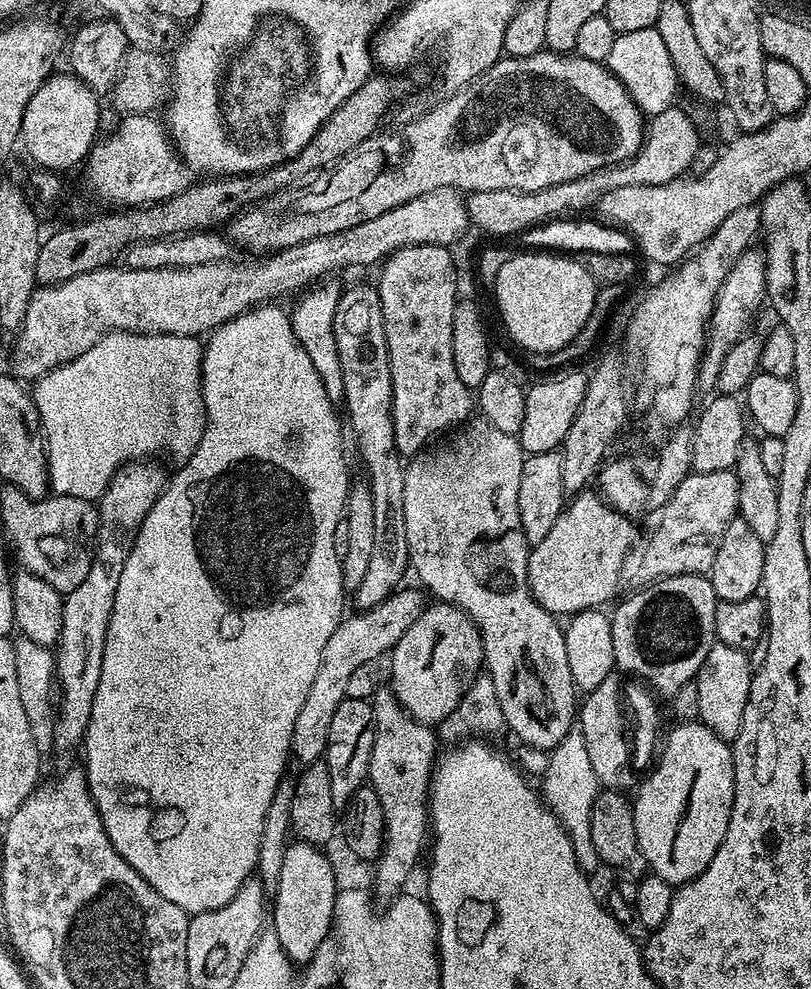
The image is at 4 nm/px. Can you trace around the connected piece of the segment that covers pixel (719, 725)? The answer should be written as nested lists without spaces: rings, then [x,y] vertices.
[[[717,642],[712,645],[710,654],[706,654],[706,662],[702,662],[695,678],[699,723],[706,725],[718,738],[729,742],[738,738],[738,730],[742,730],[742,714],[750,698],[753,671],[748,654],[734,646]]]

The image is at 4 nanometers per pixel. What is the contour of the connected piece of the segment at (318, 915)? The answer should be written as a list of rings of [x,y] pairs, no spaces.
[[[289,843],[282,859],[281,876],[274,889],[276,905],[270,908],[271,931],[276,933],[289,960],[308,962],[316,955],[332,929],[336,894],[334,873],[323,851],[315,844]]]

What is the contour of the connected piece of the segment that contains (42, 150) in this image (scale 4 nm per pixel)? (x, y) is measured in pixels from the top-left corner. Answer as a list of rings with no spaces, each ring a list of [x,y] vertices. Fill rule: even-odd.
[[[52,73],[35,91],[27,103],[20,128],[22,148],[38,168],[63,172],[77,165],[79,167],[92,151],[99,133],[99,97],[88,84],[82,82],[75,73]]]

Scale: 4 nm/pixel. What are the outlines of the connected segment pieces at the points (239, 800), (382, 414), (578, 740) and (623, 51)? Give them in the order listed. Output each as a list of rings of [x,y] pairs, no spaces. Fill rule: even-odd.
[[[257,306],[249,311],[236,316],[227,324],[220,325],[207,337],[206,347],[202,352],[202,387],[204,389],[204,406],[208,414],[208,427],[202,434],[202,442],[194,450],[194,454],[188,460],[179,465],[176,477],[169,479],[164,485],[163,492],[154,502],[154,506],[146,514],[144,524],[136,531],[136,540],[132,543],[130,554],[126,558],[126,566],[122,566],[122,578],[118,578],[118,594],[114,594],[114,610],[110,614],[110,626],[106,634],[106,646],[102,654],[102,678],[98,682],[98,694],[94,694],[94,710],[90,714],[88,729],[84,735],[82,745],[82,760],[84,756],[83,771],[88,777],[88,789],[96,803],[98,814],[102,818],[102,826],[118,854],[162,894],[174,906],[182,906],[182,910],[189,914],[197,912],[209,912],[218,910],[234,898],[234,894],[245,882],[257,871],[260,863],[260,835],[263,832],[263,820],[270,808],[271,800],[275,796],[276,787],[285,779],[284,767],[290,761],[292,751],[292,735],[294,734],[294,718],[298,718],[298,710],[302,710],[302,702],[306,702],[306,693],[314,683],[314,674],[318,674],[318,666],[322,662],[322,650],[326,650],[326,642],[330,634],[339,626],[345,615],[344,595],[346,589],[342,582],[342,570],[340,569],[340,557],[334,550],[334,530],[342,523],[344,518],[344,503],[348,497],[350,479],[348,480],[348,464],[344,461],[344,440],[340,437],[340,424],[336,421],[334,402],[326,394],[322,386],[322,378],[318,370],[314,370],[314,362],[310,362],[310,354],[302,350],[298,338],[294,338],[292,321],[289,313],[284,312],[280,306]]]
[[[356,284],[353,288],[344,288],[336,301],[334,310],[334,342],[338,342],[338,358],[344,383],[343,407],[348,407],[348,420],[356,431],[356,440],[360,443],[360,456],[368,463],[366,483],[374,498],[374,554],[370,558],[370,567],[366,570],[366,578],[362,578],[362,586],[354,589],[356,608],[367,610],[378,606],[387,596],[401,587],[400,579],[404,571],[409,571],[408,543],[406,542],[406,502],[402,502],[402,494],[406,491],[404,477],[405,461],[396,451],[394,442],[394,426],[392,425],[392,375],[388,361],[386,346],[386,326],[382,322],[382,306],[380,294],[375,287],[368,284]]]
[[[573,730],[566,734],[566,738],[557,746],[551,749],[548,760],[548,769],[544,772],[544,792],[542,788],[542,799],[548,809],[556,815],[565,832],[572,840],[576,863],[584,869],[585,873],[592,874],[595,868],[601,867],[598,854],[594,850],[594,842],[590,838],[590,810],[596,801],[597,792],[601,791],[602,785],[594,774],[594,766],[590,766],[590,753],[586,751],[586,738],[579,730]]]
[[[653,26],[646,30],[630,30],[621,32],[616,37],[606,61],[608,71],[615,74],[631,94],[633,102],[639,106],[645,117],[651,118],[669,111],[676,100],[678,79],[671,61],[670,53],[662,42],[662,37]]]

